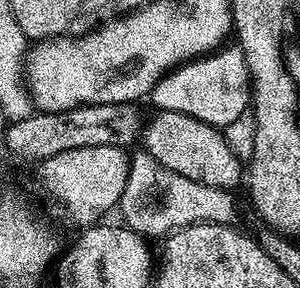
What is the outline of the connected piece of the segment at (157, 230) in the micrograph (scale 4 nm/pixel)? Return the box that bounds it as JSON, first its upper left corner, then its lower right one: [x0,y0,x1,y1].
[120,150,237,238]

